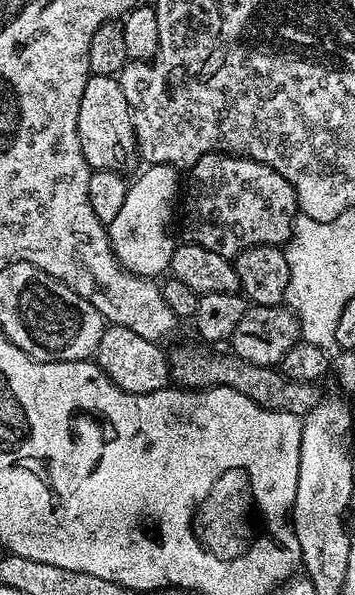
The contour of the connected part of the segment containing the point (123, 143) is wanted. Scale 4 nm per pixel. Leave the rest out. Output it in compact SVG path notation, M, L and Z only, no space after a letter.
M91 74L88 84L84 84L84 96L80 96L80 116L78 117L78 131L80 132L80 148L84 152L84 160L91 170L117 170L123 169L122 165L136 154L134 140L134 125L132 112L124 92L120 88L117 77L100 76Z

